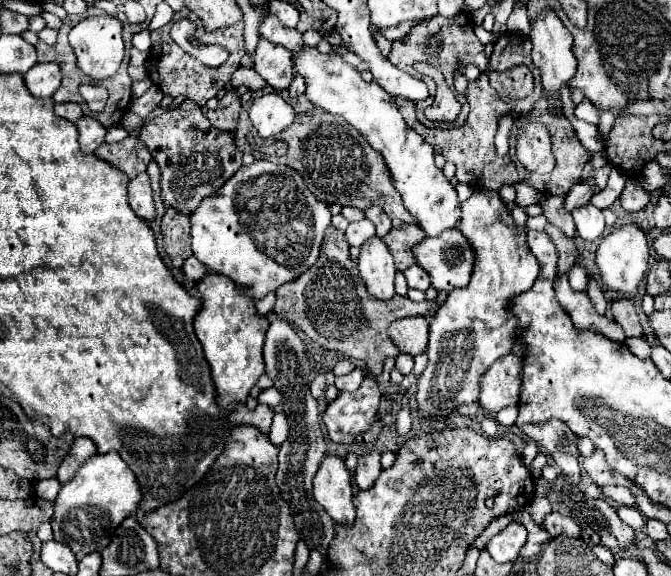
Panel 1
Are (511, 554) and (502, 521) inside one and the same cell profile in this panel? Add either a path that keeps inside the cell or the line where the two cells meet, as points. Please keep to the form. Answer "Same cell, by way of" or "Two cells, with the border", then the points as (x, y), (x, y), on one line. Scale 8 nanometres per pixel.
Two cells, with the border (486, 549), (487, 543), (499, 531), (503, 531), (507, 525), (513, 522)

